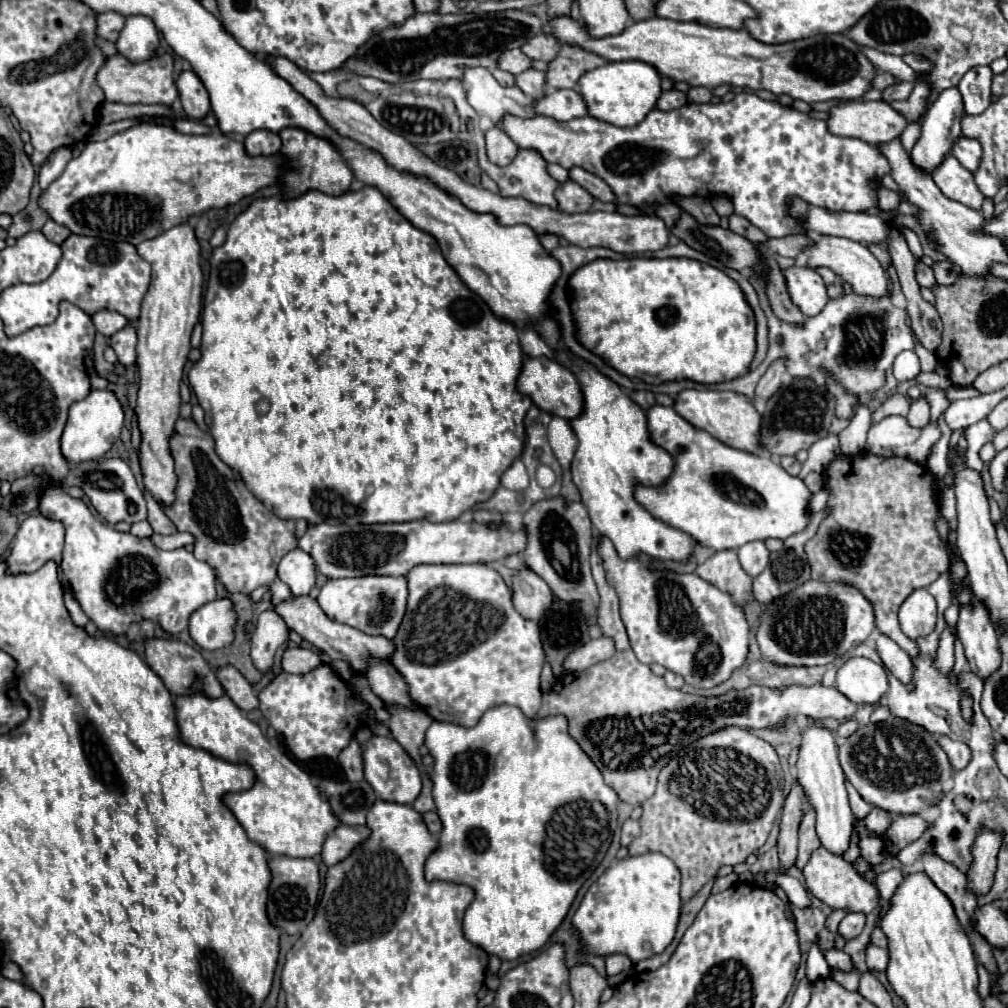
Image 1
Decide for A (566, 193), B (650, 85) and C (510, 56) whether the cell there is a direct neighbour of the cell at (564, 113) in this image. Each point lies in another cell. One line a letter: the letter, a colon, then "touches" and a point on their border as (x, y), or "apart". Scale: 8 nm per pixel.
A: apart
B: touches (583, 100)
C: apart

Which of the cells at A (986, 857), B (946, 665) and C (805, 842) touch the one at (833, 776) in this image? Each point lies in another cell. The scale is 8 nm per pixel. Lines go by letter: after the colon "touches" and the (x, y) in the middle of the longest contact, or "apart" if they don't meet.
A: apart
B: apart
C: touches (815, 824)

